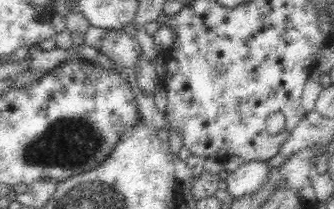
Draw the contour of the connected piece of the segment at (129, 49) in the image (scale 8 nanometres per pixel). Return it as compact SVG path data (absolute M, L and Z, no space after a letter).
M124 29L108 30L98 50L116 65L133 70L142 53L140 45Z

